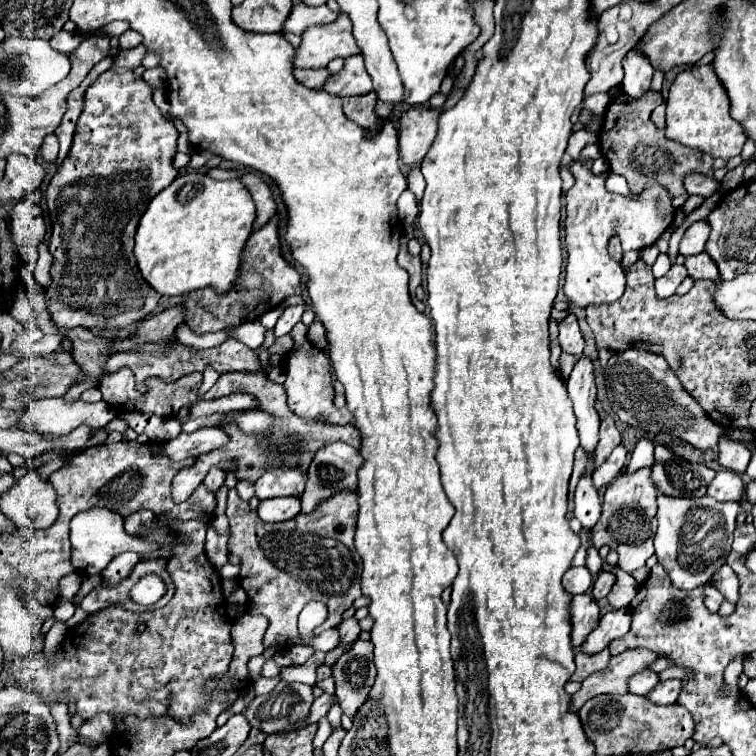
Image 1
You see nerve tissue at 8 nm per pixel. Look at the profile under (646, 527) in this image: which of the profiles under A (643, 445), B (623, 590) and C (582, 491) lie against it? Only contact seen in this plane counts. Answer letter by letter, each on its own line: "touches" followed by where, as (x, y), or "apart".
A: touches (637, 469)
B: touches (624, 571)
C: touches (599, 515)

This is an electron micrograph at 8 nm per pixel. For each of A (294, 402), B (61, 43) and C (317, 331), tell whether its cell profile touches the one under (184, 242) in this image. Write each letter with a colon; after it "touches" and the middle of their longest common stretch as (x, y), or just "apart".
A: apart
B: apart
C: apart

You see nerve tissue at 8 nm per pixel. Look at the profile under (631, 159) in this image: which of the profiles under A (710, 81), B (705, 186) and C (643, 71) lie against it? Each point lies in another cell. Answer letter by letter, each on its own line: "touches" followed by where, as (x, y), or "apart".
A: touches (687, 145)
B: touches (692, 172)
C: touches (631, 97)

